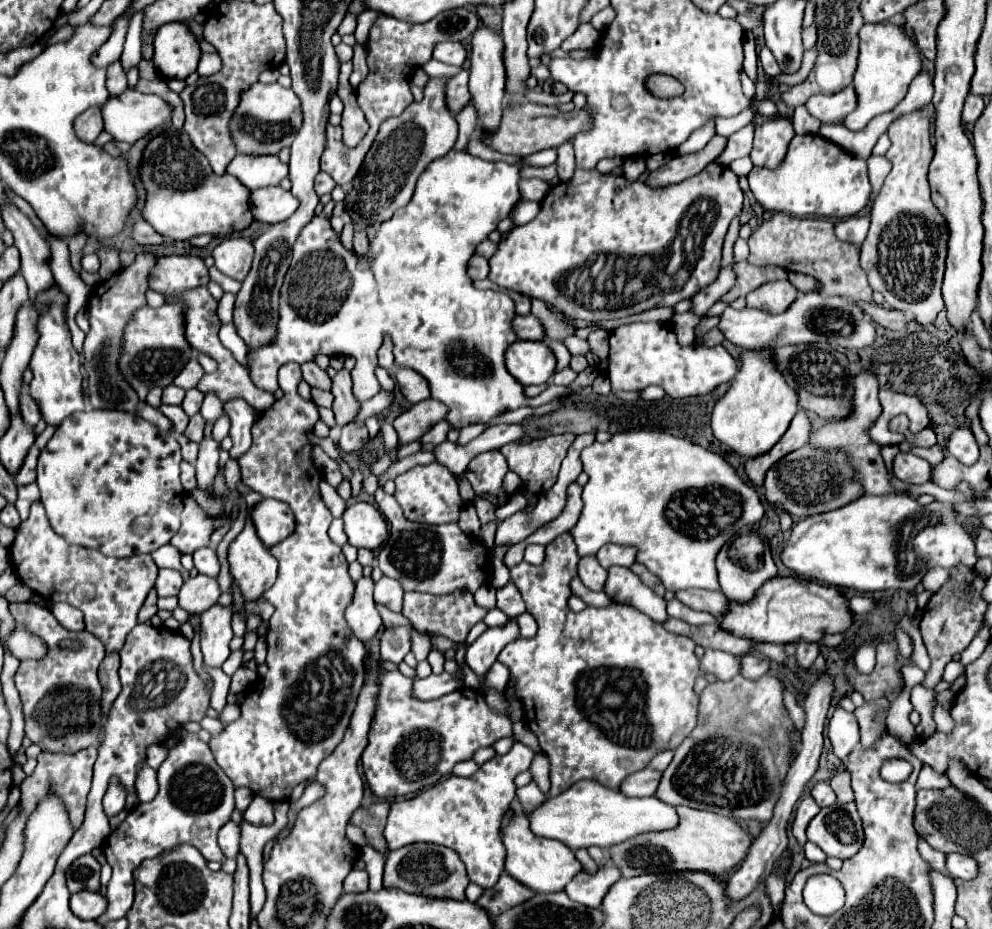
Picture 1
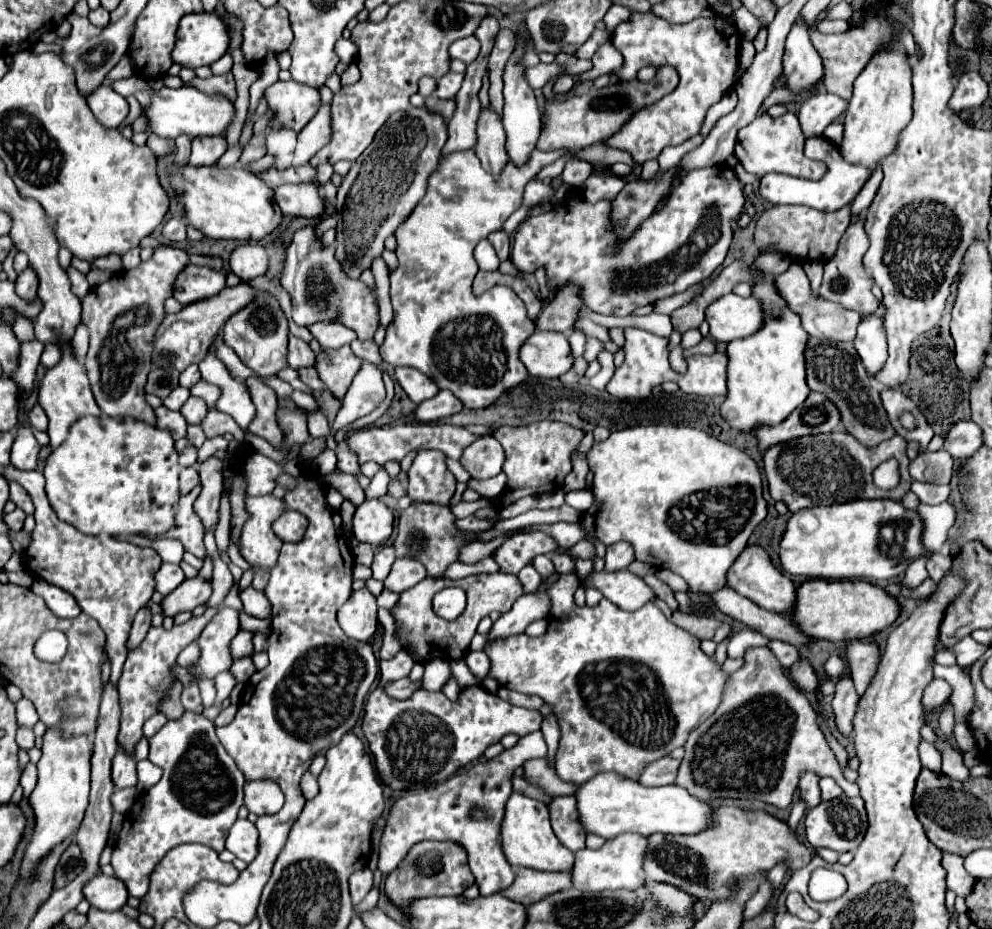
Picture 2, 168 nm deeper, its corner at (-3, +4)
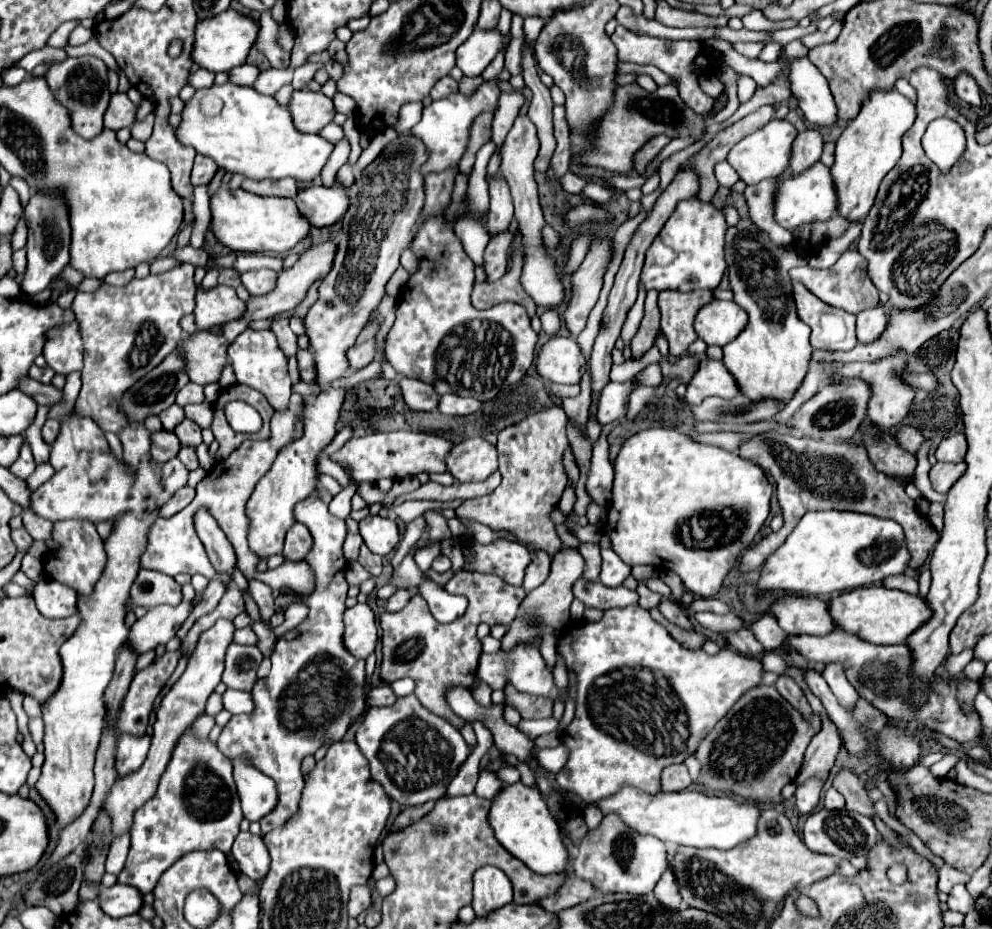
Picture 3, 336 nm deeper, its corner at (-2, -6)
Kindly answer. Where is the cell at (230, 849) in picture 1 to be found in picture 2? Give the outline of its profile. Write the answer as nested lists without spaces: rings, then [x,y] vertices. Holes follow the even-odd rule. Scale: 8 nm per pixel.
[[[236,820],[226,838],[226,848],[240,860],[252,862],[258,854],[258,830],[250,820]]]

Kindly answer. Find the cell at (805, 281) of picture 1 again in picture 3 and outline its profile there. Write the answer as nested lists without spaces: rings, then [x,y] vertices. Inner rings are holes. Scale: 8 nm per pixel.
[[[849,248],[841,254],[841,258],[827,270],[813,270],[809,266],[797,266],[789,270],[789,276],[801,284],[805,284],[815,296],[819,296],[825,304],[841,308],[851,314],[859,314],[861,310],[869,310],[879,304],[879,292],[873,286],[867,274],[867,262],[855,248]]]

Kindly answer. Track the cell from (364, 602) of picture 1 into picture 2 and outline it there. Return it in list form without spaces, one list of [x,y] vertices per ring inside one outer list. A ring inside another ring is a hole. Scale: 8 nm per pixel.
[[[368,588],[352,592],[346,604],[338,610],[338,624],[350,638],[366,642],[378,628],[376,596],[372,596]]]

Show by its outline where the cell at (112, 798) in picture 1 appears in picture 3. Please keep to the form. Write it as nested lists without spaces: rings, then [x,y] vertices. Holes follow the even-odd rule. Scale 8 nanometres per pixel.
[[[121,734],[121,740],[117,742],[117,752],[115,752],[115,770],[117,776],[127,776],[137,772],[145,758],[147,758],[147,750],[149,750],[149,736],[129,736],[129,734]]]

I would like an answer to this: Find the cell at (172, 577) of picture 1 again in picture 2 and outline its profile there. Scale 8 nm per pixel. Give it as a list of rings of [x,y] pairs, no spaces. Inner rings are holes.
[[[164,562],[164,564],[154,572],[154,582],[156,582],[154,590],[160,592],[162,596],[166,596],[166,594],[170,594],[172,590],[176,590],[176,588],[182,584],[182,580],[184,580],[182,568],[176,566],[176,564],[166,564],[166,562]]]

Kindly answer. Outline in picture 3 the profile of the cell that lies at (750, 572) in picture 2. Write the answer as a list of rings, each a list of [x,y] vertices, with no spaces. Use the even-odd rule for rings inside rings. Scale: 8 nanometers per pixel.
[[[783,594],[773,600],[769,614],[777,618],[779,626],[787,634],[825,636],[833,632],[833,620],[827,612],[827,604],[813,596]]]

